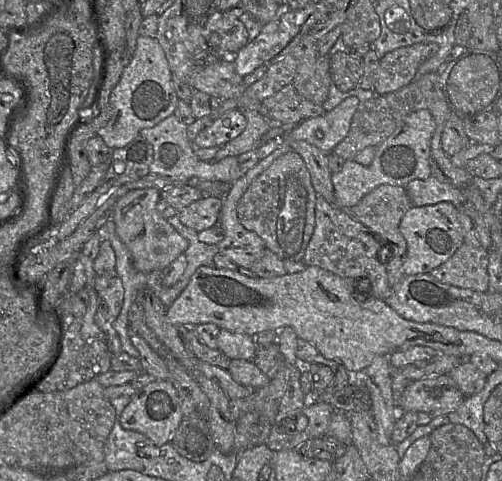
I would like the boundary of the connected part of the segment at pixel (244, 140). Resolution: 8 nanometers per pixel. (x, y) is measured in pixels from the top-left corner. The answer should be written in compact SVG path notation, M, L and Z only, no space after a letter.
M241 110L246 119L245 130L233 140L221 146L215 158L210 162L218 162L228 156L236 156L256 150L263 142L263 137L272 126L272 122L263 113L255 110Z

